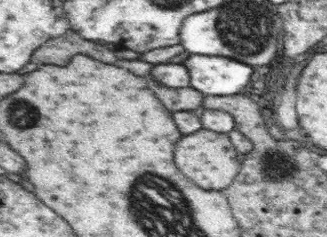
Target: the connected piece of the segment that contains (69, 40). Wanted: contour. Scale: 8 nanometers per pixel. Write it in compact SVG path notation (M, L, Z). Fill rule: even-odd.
M66 33L48 40L32 54L30 60L38 66L46 64L66 66L76 53L84 53L104 63L116 63L114 51L110 51L104 45L96 45L94 41L86 41L78 33Z

